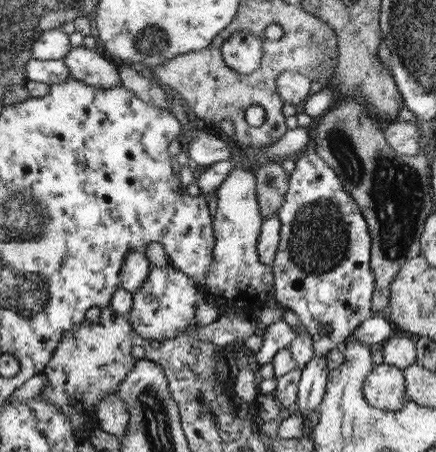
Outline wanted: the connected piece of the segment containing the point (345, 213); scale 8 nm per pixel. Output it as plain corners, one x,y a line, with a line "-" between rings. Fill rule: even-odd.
307,147
294,160
296,167
278,210
282,226
272,269
278,303
294,311
313,338
313,357
301,369
297,393
300,415
308,417
310,411
320,411
326,393
330,374
327,356
332,349
342,348
346,337
370,317
374,272
367,223
336,171

